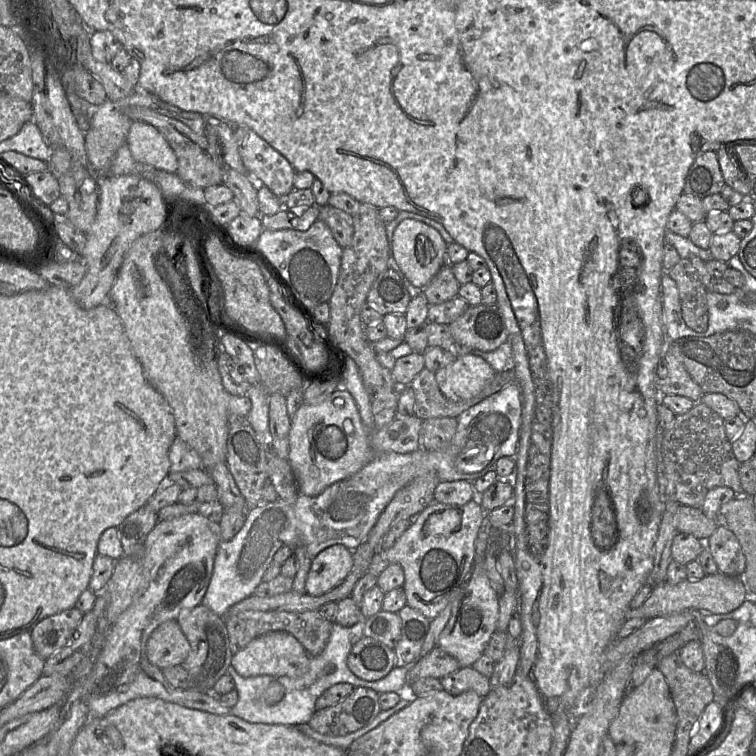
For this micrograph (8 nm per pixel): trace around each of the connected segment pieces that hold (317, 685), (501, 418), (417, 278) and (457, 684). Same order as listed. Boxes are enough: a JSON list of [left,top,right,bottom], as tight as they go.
[[226,620,410,751],[202,383,522,617],[390,219,447,290],[439,667,491,698]]

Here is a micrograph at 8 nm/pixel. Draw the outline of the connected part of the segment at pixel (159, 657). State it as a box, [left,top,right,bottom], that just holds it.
[145,620,190,670]

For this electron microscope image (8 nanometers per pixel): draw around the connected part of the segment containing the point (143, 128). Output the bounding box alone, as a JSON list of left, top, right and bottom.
[127,121,177,172]

